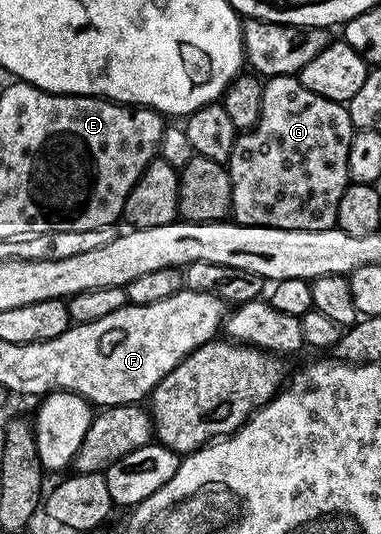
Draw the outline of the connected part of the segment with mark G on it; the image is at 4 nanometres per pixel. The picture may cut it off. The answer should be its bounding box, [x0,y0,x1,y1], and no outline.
[227,76,355,229]

